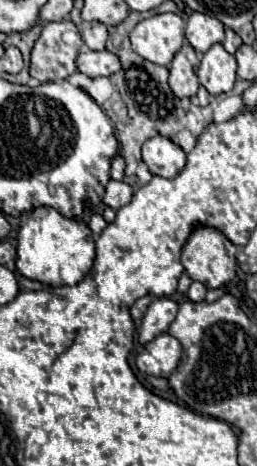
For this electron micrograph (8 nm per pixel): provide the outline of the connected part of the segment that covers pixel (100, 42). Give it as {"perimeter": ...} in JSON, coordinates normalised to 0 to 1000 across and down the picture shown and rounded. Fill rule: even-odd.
{"perimeter":[[[323,45],[315,49],[315,79],[346,105],[409,105],[416,92],[416,58],[385,45]]]}

